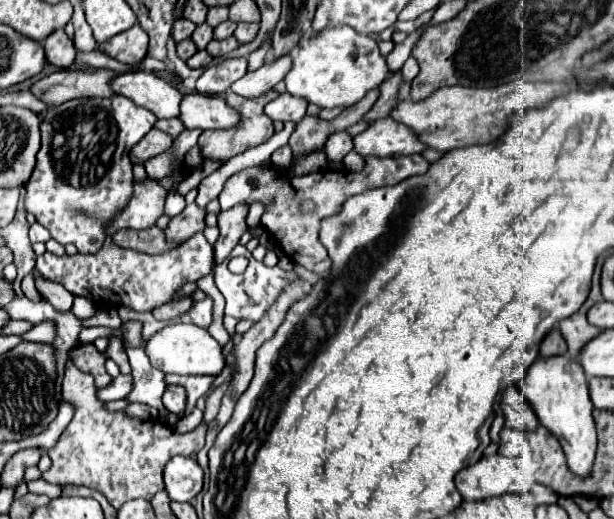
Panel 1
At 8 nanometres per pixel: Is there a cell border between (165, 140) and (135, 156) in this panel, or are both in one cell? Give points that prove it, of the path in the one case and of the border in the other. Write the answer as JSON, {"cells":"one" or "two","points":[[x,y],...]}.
{"cells":"one","points":[[142,154]]}

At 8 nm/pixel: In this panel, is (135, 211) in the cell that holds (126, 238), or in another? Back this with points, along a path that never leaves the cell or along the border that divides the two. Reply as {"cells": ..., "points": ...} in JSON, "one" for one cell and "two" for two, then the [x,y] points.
{"cells":"two","points":[[110,236],[114,235],[117,231],[121,229],[141,230],[155,225]]}

